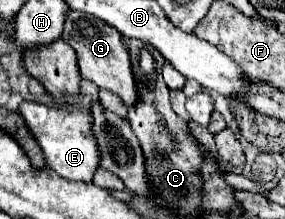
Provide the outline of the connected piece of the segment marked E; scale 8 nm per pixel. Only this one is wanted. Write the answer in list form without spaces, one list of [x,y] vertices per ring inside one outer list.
[[[72,99],[72,107],[64,107],[64,109],[54,109],[54,107],[46,107],[42,103],[32,103],[32,101],[24,101],[18,107],[18,113],[22,115],[28,131],[34,135],[34,139],[38,141],[46,165],[56,171],[60,177],[68,179],[68,181],[84,181],[90,183],[94,177],[94,171],[98,169],[98,161],[100,161],[100,153],[98,153],[98,145],[90,133],[92,127],[92,113],[84,111],[82,107],[74,107],[78,105],[78,99]]]

